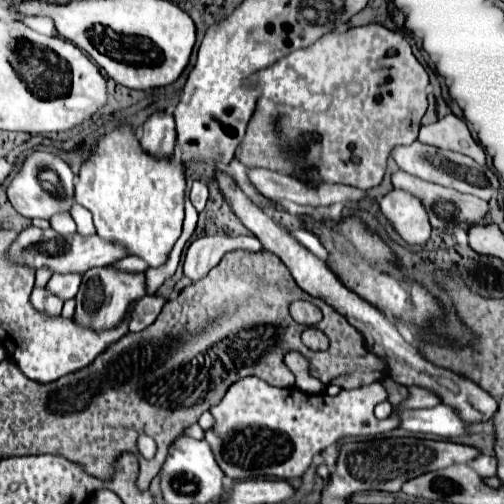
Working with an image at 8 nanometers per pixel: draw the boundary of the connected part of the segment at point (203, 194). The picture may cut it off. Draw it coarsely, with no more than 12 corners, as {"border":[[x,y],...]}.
{"border":[[194,181],[190,201],[196,211],[202,211],[208,201],[208,187]]}

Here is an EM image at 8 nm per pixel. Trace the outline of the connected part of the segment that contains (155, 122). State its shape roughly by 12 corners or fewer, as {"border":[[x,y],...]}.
{"border":[[150,115],[140,139],[156,157],[170,157],[176,143],[174,117]]}

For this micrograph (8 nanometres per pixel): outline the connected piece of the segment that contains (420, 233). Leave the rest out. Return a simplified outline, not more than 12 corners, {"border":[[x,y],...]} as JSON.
{"border":[[392,189],[380,211],[406,243],[424,245],[432,227],[412,193]]}

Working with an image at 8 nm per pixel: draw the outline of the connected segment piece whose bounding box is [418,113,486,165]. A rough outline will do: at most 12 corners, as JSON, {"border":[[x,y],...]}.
{"border":[[452,113],[420,127],[418,141],[484,165],[484,149]]}

